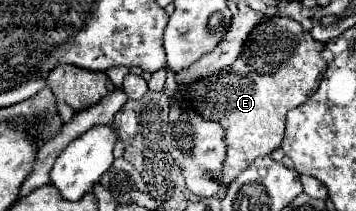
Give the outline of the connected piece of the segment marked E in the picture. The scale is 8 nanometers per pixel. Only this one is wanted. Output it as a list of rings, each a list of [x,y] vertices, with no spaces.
[[[267,18],[261,20],[251,34],[247,36],[247,42],[243,44],[243,52],[239,58],[227,66],[225,70],[219,70],[211,74],[209,78],[195,80],[191,84],[179,84],[181,98],[187,98],[187,106],[193,108],[199,116],[219,122],[225,130],[225,144],[227,144],[227,158],[223,164],[223,184],[231,184],[255,158],[271,154],[281,146],[283,132],[285,132],[285,116],[291,108],[297,108],[307,100],[319,86],[319,78],[323,78],[323,70],[327,70],[327,62],[319,58],[323,50],[323,44],[313,40],[309,32],[301,28],[291,18]]]

